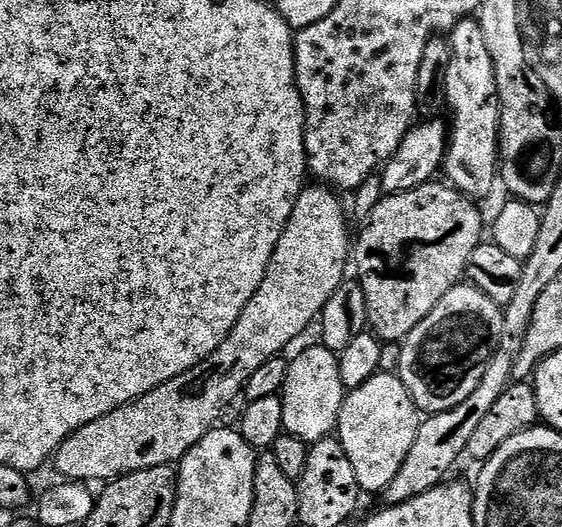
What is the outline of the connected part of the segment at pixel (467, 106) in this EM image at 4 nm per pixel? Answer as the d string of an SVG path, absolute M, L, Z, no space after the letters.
M477 18L460 20L448 35L451 61L448 62L441 90L453 114L449 147L443 161L448 183L472 200L487 196L497 177L499 162L499 101L496 98L494 66Z

